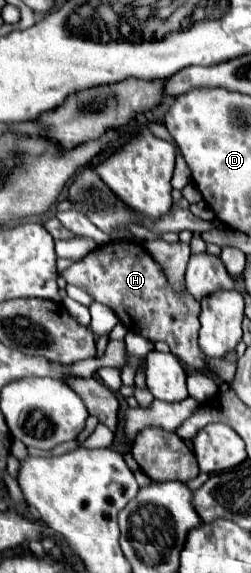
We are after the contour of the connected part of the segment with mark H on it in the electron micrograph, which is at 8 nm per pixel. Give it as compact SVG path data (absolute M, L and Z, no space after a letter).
M124 239L98 245L90 251L90 255L72 263L60 275L70 285L84 289L94 301L110 307L124 327L128 317L128 331L134 331L152 343L168 343L170 351L190 369L214 375L204 355L198 353L198 301L190 299L190 291L186 291L186 287L176 291L162 265L142 245Z

